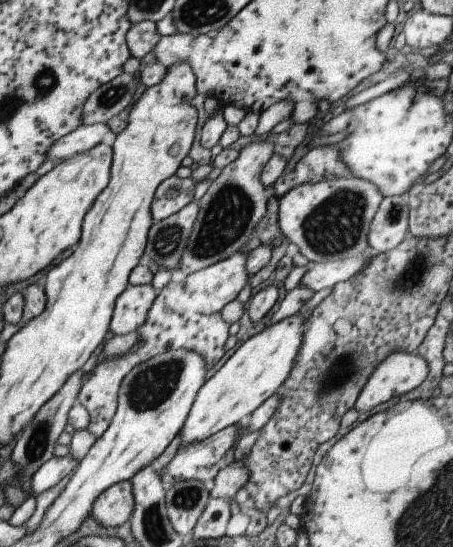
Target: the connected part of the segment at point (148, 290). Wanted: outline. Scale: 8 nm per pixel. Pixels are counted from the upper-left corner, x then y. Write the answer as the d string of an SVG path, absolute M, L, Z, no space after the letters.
M128 284L115 300L113 316L109 322L112 336L129 334L143 324L155 298L151 284Z

